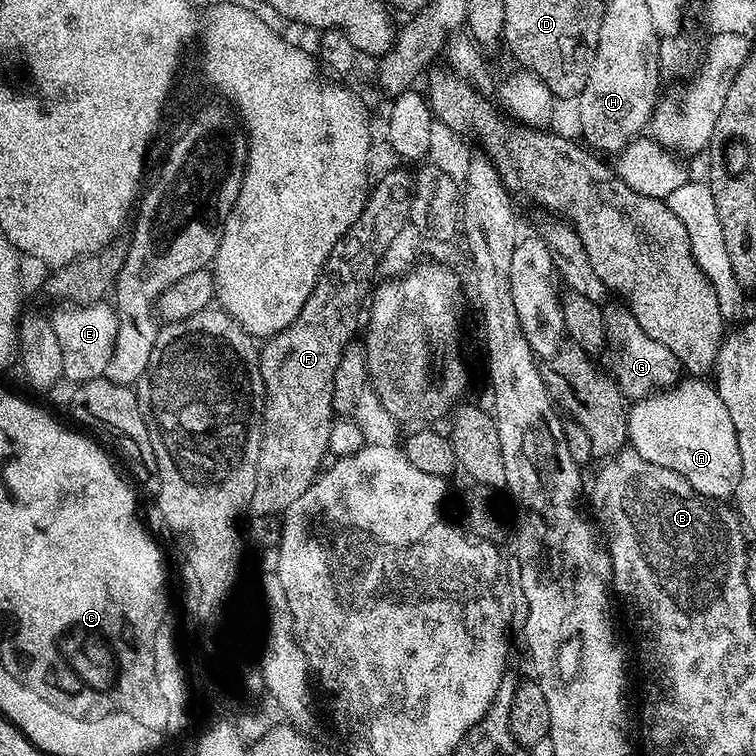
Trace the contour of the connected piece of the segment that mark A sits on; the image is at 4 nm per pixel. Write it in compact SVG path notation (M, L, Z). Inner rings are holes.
M684 378L672 387L633 403L628 411L628 444L646 462L674 470L694 486L694 490L709 501L735 497L742 478L742 454L738 450L738 434L734 430L730 412L715 387L702 378Z

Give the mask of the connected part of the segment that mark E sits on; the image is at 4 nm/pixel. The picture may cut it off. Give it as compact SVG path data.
M65 303L56 313L51 313L52 330L58 334L58 346L62 346L63 379L72 380L73 385L84 384L87 380L99 380L104 375L106 366L112 357L116 335L118 334L118 317L111 303L70 304Z

